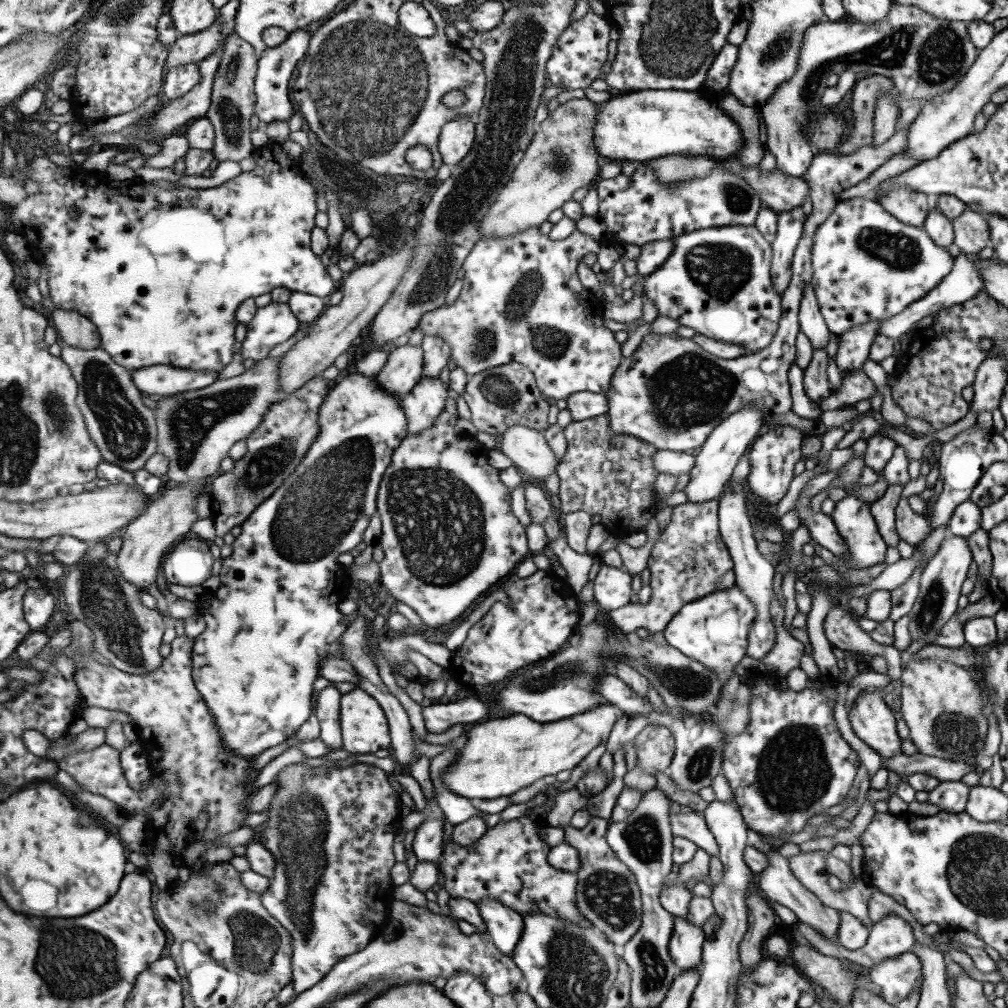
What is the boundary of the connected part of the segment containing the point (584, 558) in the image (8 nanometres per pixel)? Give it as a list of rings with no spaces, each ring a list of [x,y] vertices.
[[[559,536],[557,540],[551,542],[555,558],[559,558],[559,564],[565,568],[567,584],[573,588],[573,592],[581,592],[581,588],[587,584],[587,574],[591,564],[595,562],[595,556],[591,554],[577,554],[567,546],[565,536]]]

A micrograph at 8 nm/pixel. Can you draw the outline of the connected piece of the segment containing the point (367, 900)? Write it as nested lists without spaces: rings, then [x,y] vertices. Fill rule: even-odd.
[[[307,764],[285,766],[275,778],[279,792],[265,812],[267,822],[261,830],[261,844],[265,844],[277,858],[275,878],[269,880],[269,890],[263,896],[265,908],[281,920],[293,934],[293,990],[295,996],[309,992],[333,972],[347,956],[353,956],[367,946],[379,946],[381,930],[391,920],[391,908],[397,902],[393,896],[393,868],[397,858],[393,852],[395,836],[401,830],[401,800],[387,780],[387,774],[371,764],[333,770],[327,774],[313,774],[315,768]]]

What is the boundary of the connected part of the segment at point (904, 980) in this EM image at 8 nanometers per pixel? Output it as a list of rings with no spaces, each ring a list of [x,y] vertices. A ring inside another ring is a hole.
[[[911,950],[897,958],[887,958],[875,968],[869,968],[867,976],[879,988],[881,998],[891,1006],[901,1002],[915,986],[921,986],[925,980],[921,960]]]

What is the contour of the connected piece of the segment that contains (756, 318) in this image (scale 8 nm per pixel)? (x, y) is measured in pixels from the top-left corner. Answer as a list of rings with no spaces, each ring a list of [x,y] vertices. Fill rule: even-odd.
[[[755,226],[703,228],[687,234],[683,232],[681,236],[673,238],[671,256],[657,268],[657,272],[645,276],[643,298],[657,308],[659,316],[677,320],[679,326],[691,328],[699,336],[717,340],[721,344],[735,344],[747,354],[757,354],[771,344],[781,318],[781,296],[775,294],[769,278],[771,256],[771,244]]]

